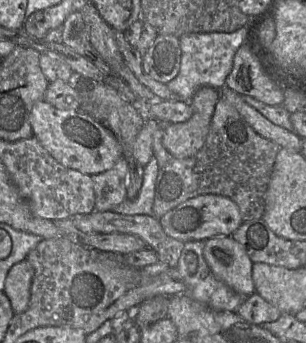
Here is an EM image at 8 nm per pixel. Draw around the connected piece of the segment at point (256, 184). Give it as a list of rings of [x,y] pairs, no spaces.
[[[219,98],[202,148],[193,156],[179,159],[163,146],[163,128],[157,120],[145,122],[152,133],[153,156],[158,164],[153,216],[161,218],[180,203],[203,194],[227,197],[239,208],[243,222],[262,219],[265,194],[280,146],[254,131],[225,98]]]

